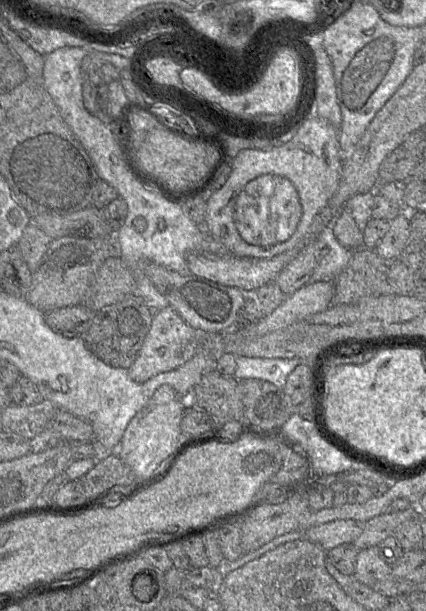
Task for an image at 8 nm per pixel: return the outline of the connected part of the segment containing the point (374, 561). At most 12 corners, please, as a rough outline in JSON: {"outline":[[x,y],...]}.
{"outline":[[376,546],[357,554],[353,577],[366,586],[393,578]]}

